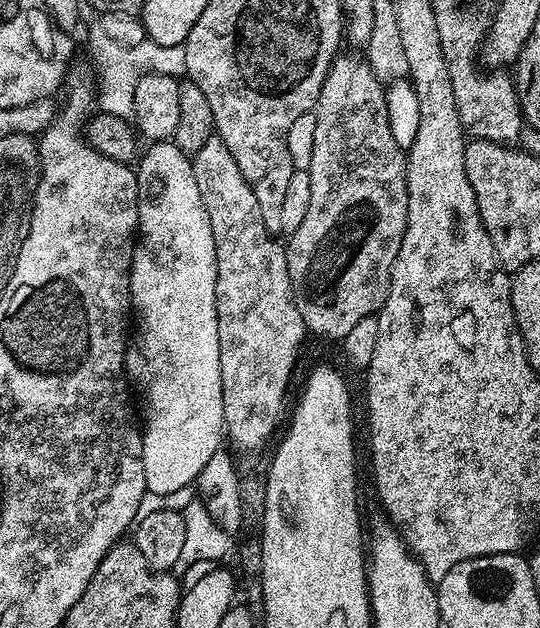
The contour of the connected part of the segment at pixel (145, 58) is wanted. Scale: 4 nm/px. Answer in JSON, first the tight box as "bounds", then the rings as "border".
{"bounds":[92,33,187,119],"border":[[[102,33],[95,35],[92,46],[96,49],[96,70],[100,73],[98,106],[103,113],[131,119],[134,112],[134,87],[147,74],[169,74],[175,78],[187,75],[186,52],[183,46],[163,46],[145,40],[142,44],[127,46],[110,40]]]}

